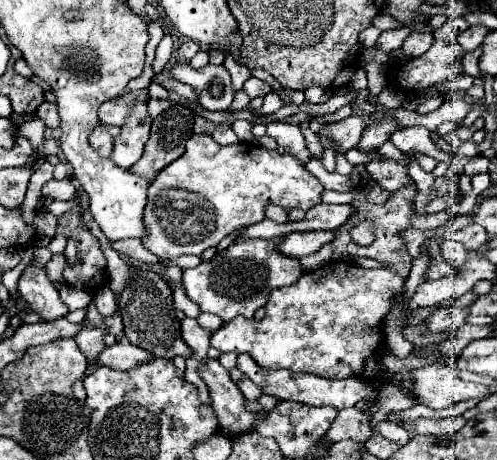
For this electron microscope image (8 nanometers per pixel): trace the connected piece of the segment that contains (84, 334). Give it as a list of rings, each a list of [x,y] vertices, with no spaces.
[[[86,311],[86,317],[82,321],[82,329],[74,335],[74,341],[86,355],[88,363],[96,363],[96,355],[104,349],[104,337],[108,333],[108,325],[104,317],[98,311]]]

